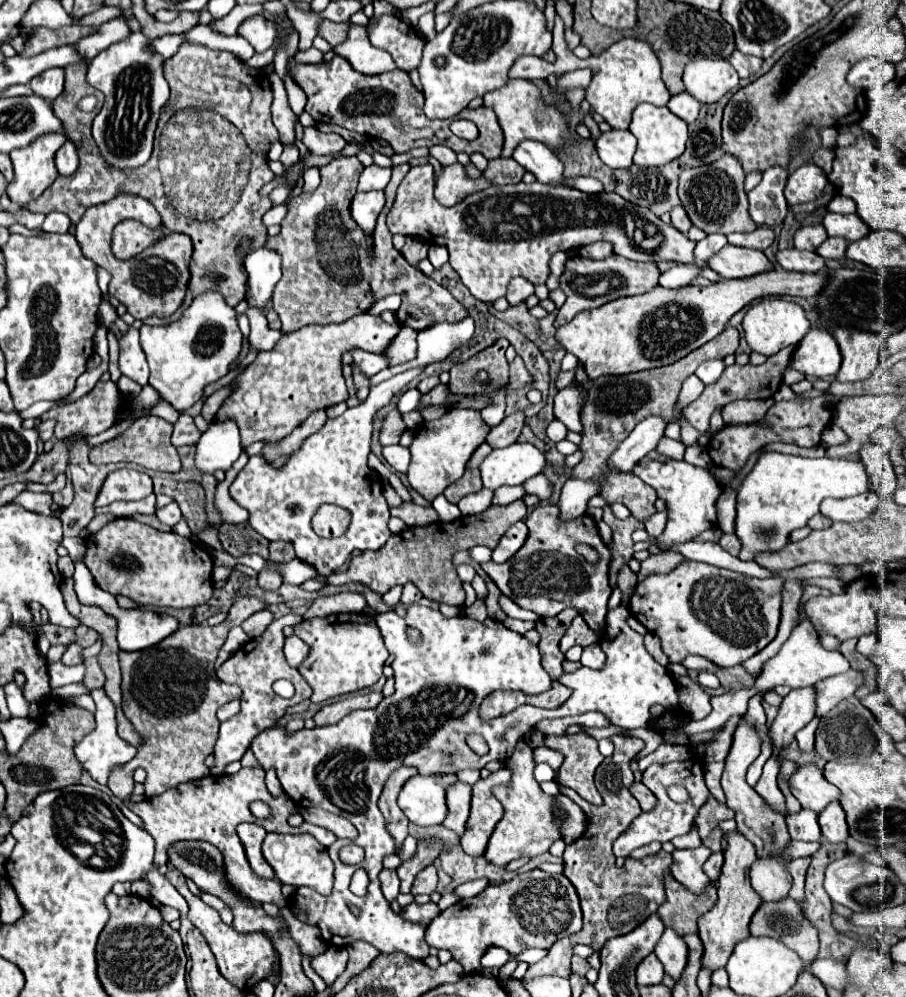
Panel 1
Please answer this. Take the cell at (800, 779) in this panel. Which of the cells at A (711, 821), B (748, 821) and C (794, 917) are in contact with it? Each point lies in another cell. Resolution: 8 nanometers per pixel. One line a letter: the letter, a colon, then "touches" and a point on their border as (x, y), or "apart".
A: apart
B: apart
C: apart

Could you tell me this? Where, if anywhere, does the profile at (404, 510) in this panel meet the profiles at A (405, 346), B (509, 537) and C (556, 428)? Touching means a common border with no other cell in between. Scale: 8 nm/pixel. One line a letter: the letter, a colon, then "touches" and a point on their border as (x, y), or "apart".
A: apart
B: apart
C: apart

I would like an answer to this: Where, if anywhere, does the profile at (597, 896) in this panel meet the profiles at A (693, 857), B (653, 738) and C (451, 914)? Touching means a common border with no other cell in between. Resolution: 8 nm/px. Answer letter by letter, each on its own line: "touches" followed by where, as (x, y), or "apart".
A: touches (672, 864)
B: touches (636, 738)
C: touches (580, 909)

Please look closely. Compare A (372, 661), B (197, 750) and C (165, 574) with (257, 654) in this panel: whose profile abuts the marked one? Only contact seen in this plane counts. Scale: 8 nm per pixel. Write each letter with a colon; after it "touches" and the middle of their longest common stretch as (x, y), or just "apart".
A: touches (306, 681)
B: touches (217, 737)
C: apart

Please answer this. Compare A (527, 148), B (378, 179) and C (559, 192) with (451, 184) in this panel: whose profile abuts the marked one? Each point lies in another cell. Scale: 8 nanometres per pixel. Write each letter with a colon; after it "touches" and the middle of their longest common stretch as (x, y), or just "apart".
A: apart
B: apart
C: touches (459, 201)

